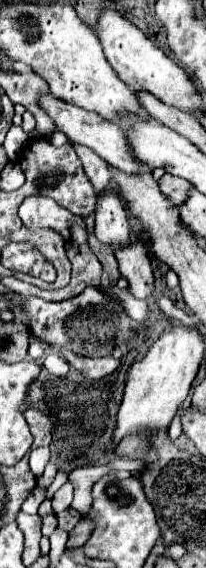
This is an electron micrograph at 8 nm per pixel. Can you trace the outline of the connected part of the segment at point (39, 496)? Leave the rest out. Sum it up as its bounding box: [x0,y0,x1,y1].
[21,487,45,513]

